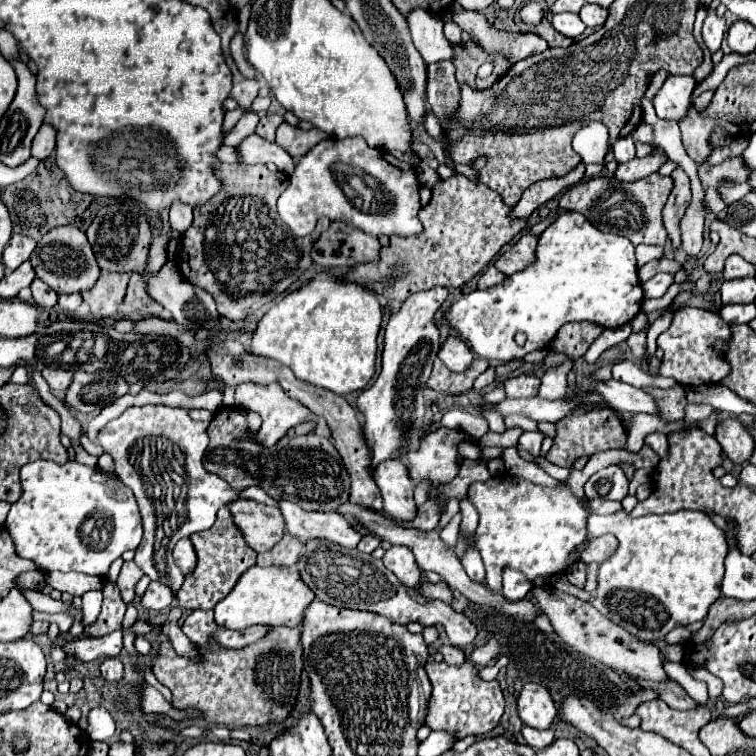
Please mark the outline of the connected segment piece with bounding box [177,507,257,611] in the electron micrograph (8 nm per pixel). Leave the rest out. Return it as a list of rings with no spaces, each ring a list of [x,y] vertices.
[[[227,507],[219,509],[219,515],[217,515],[211,529],[201,531],[201,533],[193,533],[193,537],[189,537],[189,539],[197,551],[197,567],[193,573],[189,573],[185,577],[185,583],[177,593],[177,605],[185,611],[213,609],[225,595],[231,593],[237,579],[249,567],[255,565],[257,553],[247,543],[243,543],[243,535],[233,525],[233,517]]]

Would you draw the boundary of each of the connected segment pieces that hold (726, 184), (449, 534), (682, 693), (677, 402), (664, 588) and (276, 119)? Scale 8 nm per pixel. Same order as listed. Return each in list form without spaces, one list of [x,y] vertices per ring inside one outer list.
[[[721,181],[717,185],[717,193],[721,195],[721,199],[731,205],[735,201],[739,201],[745,193],[749,193],[749,185],[747,183],[731,183],[731,181]]]
[[[457,513],[443,529],[441,529],[441,539],[449,541],[449,545],[455,545],[457,541],[457,533],[459,533],[459,525],[461,525],[461,513]]]
[[[627,675],[627,677],[633,679],[633,681],[637,681],[643,688],[657,691],[657,693],[659,693],[659,698],[672,709],[685,711],[694,709],[698,705],[681,685],[674,680],[666,680],[664,682],[656,683],[645,679],[637,679],[637,677],[633,677],[633,675]]]
[[[673,385],[669,389],[655,389],[655,387],[647,387],[645,389],[649,395],[655,397],[657,407],[661,407],[661,417],[665,421],[679,421],[685,417],[685,405],[687,405],[687,397],[685,397],[685,387],[683,385]]]
[[[617,511],[613,515],[591,515],[589,517],[589,539],[613,533],[619,539],[617,551],[599,565],[599,583],[591,597],[591,605],[605,615],[615,625],[623,627],[627,633],[639,641],[663,639],[671,629],[679,625],[689,625],[701,621],[711,603],[721,595],[723,579],[723,559],[727,555],[725,533],[701,511],[677,511],[663,515],[629,517],[627,511]]]
[[[269,113],[269,115],[265,115],[265,117],[259,121],[255,133],[257,133],[259,137],[267,139],[267,141],[275,141],[275,131],[277,131],[277,127],[279,127],[281,123],[283,123],[283,117],[281,117],[281,115]]]

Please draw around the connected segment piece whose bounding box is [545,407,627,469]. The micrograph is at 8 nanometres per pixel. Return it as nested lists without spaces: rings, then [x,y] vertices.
[[[599,407],[595,411],[585,411],[585,413],[575,413],[573,417],[559,421],[557,423],[557,437],[553,441],[553,447],[549,449],[549,453],[545,455],[547,461],[559,465],[559,467],[567,467],[571,469],[571,463],[583,455],[593,455],[599,451],[607,451],[607,449],[623,449],[627,441],[627,431],[623,427],[623,423],[619,421],[617,413],[609,407]]]

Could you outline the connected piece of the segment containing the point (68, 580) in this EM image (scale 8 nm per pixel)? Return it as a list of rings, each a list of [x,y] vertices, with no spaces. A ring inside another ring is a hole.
[[[47,573],[47,585],[61,593],[71,593],[71,595],[83,595],[91,589],[101,589],[105,587],[107,579],[105,577],[93,577],[93,575],[83,575],[83,573]]]

